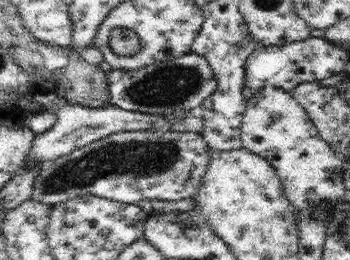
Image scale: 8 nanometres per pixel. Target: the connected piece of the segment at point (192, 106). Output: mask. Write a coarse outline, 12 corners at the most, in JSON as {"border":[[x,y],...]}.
{"border":[[193,52],[107,72],[110,105],[198,112],[218,87]]}

